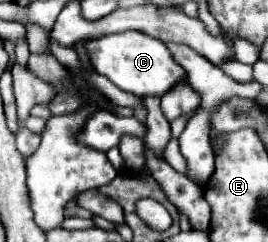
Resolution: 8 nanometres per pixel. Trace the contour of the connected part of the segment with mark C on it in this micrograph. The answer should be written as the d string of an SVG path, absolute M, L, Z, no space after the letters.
M121 31L103 35L99 39L91 39L85 43L91 67L99 73L111 79L119 89L133 93L137 97L145 95L163 95L167 93L177 81L185 77L185 69L175 63L169 49L165 45L141 31Z

